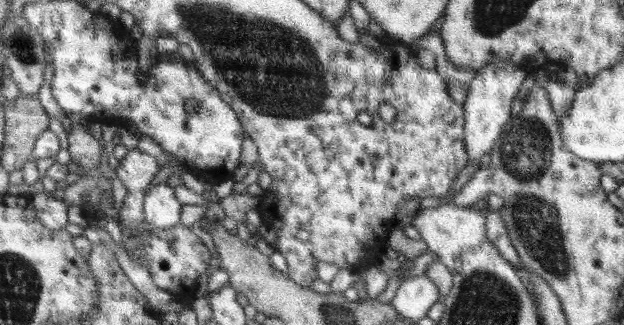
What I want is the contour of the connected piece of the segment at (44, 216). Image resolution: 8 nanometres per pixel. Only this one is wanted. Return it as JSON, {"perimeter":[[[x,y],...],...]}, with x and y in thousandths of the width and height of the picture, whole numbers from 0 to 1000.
{"perimeter":[[[58,591],[51,603],[53,622],[61,643],[66,677],[79,705],[104,705],[111,689],[111,658],[114,655],[111,628],[96,603],[88,609],[85,591]]]}

